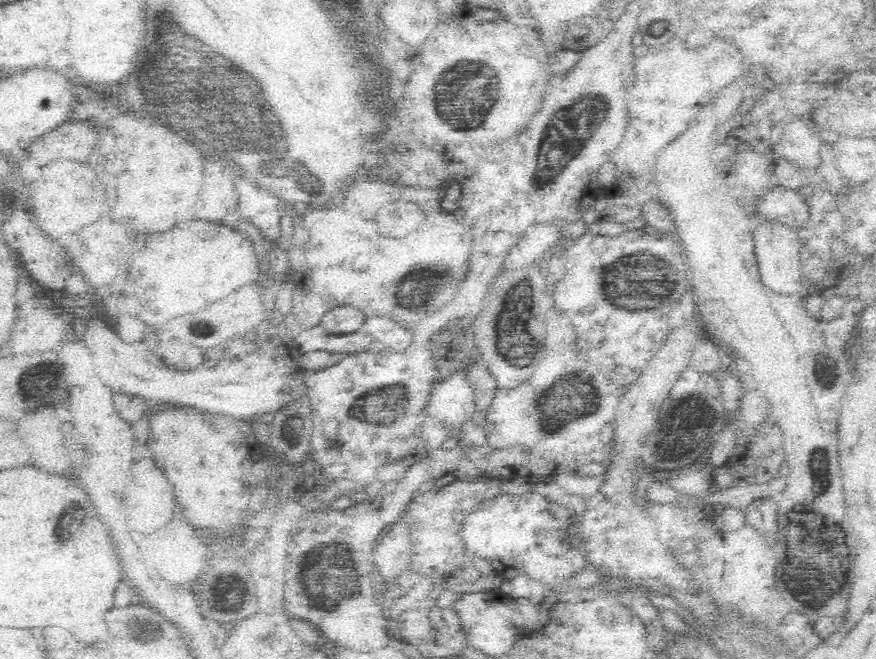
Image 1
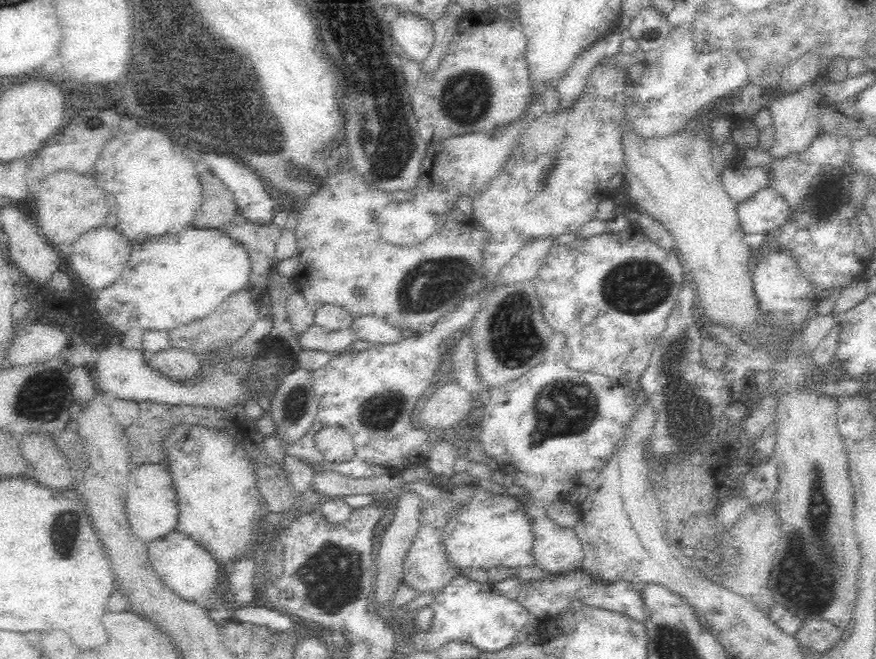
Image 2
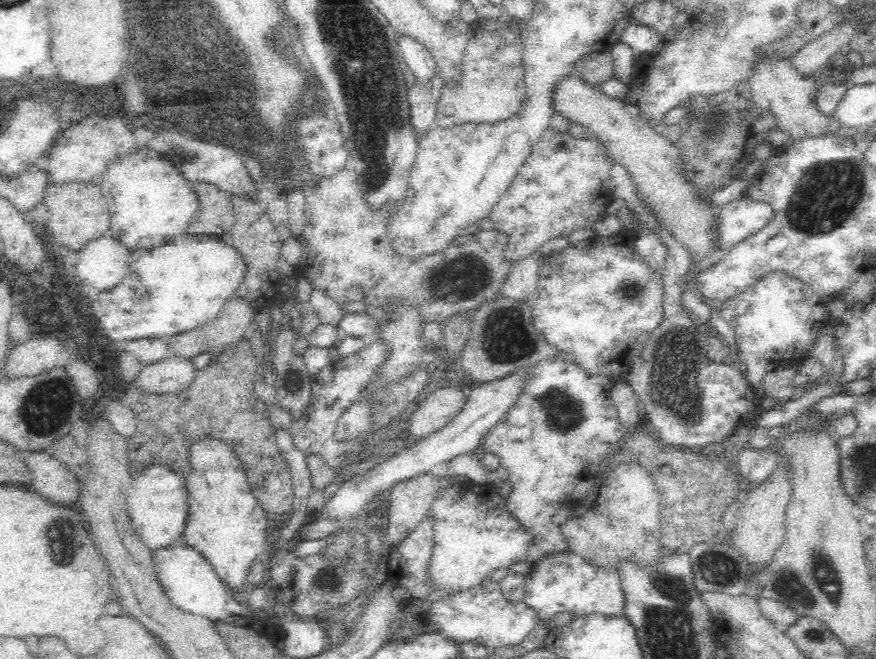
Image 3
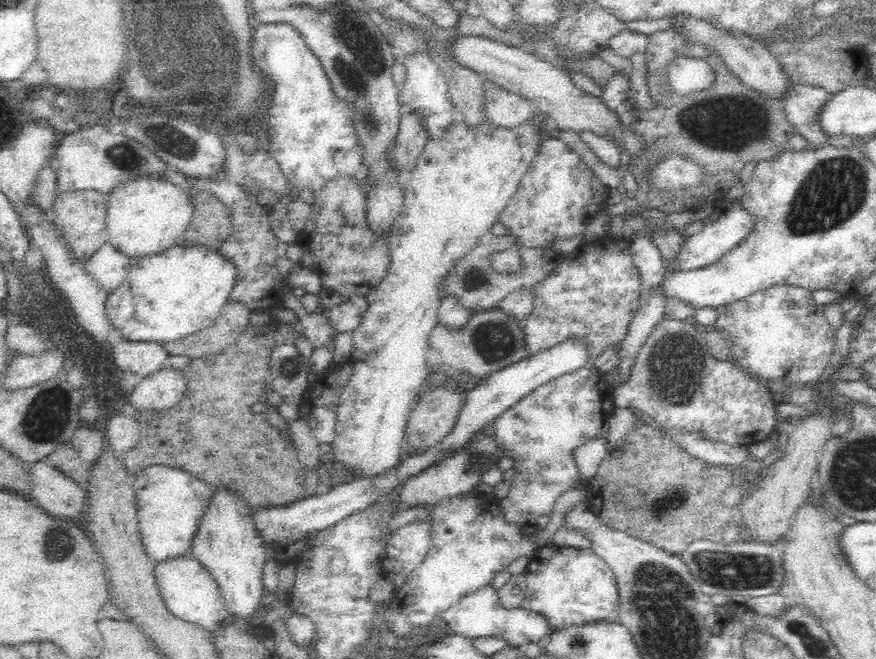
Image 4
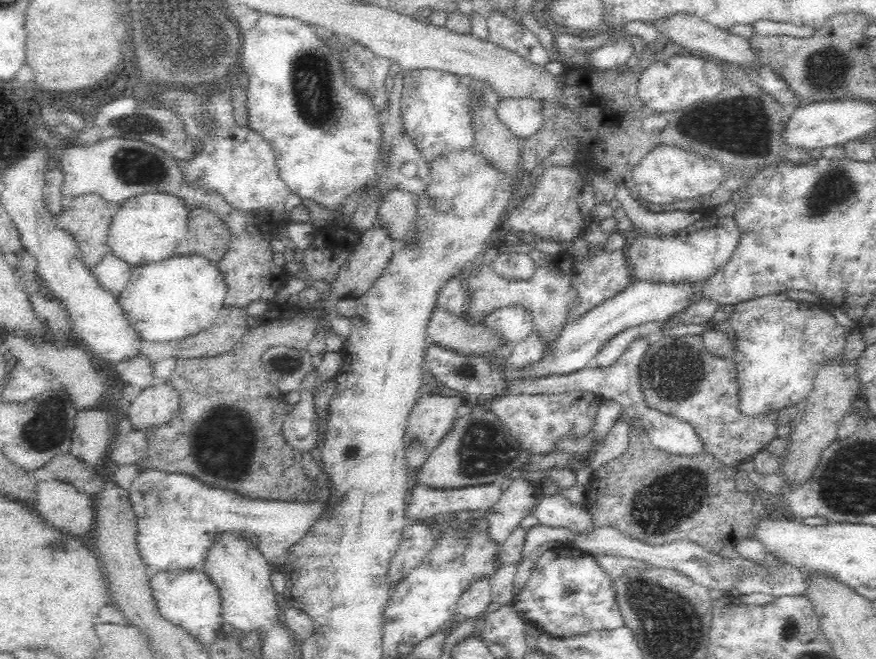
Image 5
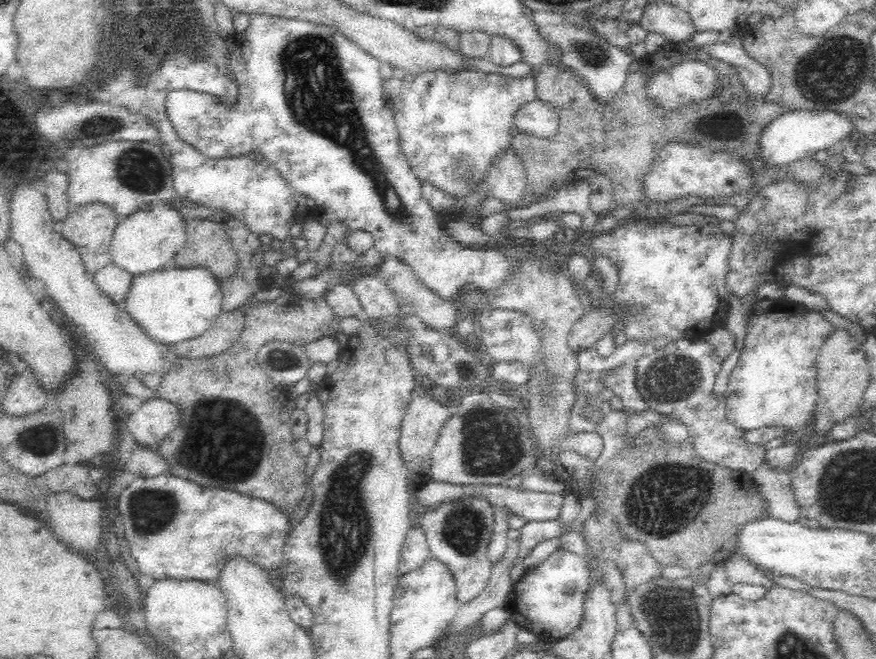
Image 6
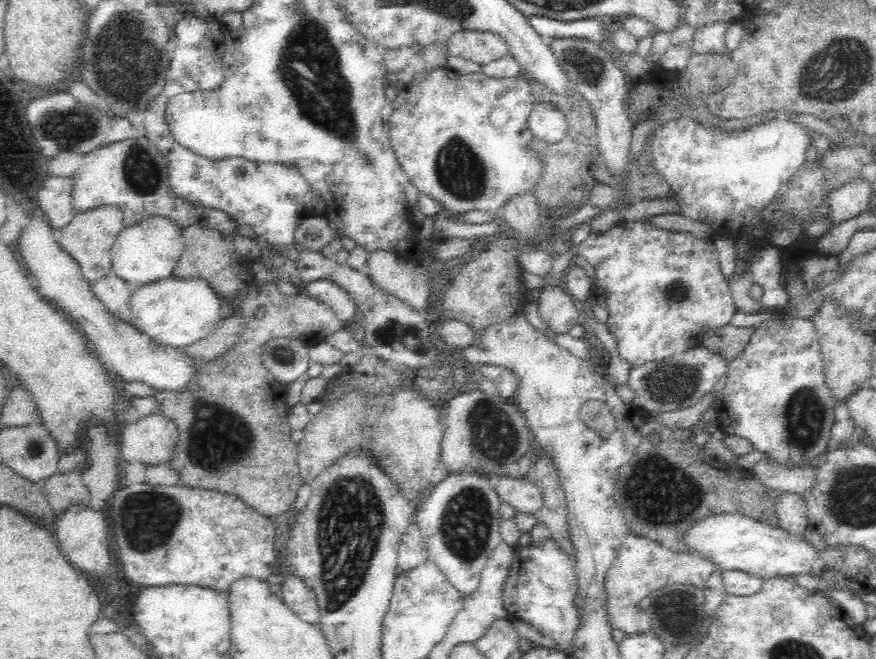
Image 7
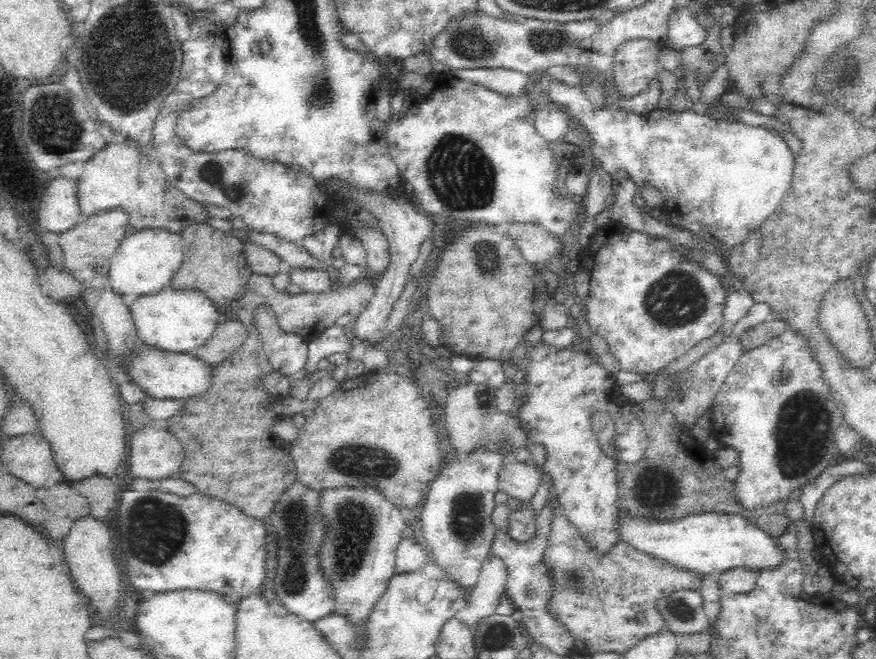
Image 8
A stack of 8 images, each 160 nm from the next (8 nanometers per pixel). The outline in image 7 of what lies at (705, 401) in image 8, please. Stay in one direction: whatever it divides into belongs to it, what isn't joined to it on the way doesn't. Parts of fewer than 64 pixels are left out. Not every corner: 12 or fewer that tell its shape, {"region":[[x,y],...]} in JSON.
{"region":[[706,346],[631,366],[638,410],[696,404],[728,371]]}

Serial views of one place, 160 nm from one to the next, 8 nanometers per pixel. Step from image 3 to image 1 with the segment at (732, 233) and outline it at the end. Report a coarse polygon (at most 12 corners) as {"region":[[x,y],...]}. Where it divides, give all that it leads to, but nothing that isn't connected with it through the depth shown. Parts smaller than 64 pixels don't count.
{"region":[[782,186],[764,198],[757,218],[780,217],[790,227],[812,220],[798,190]]}

